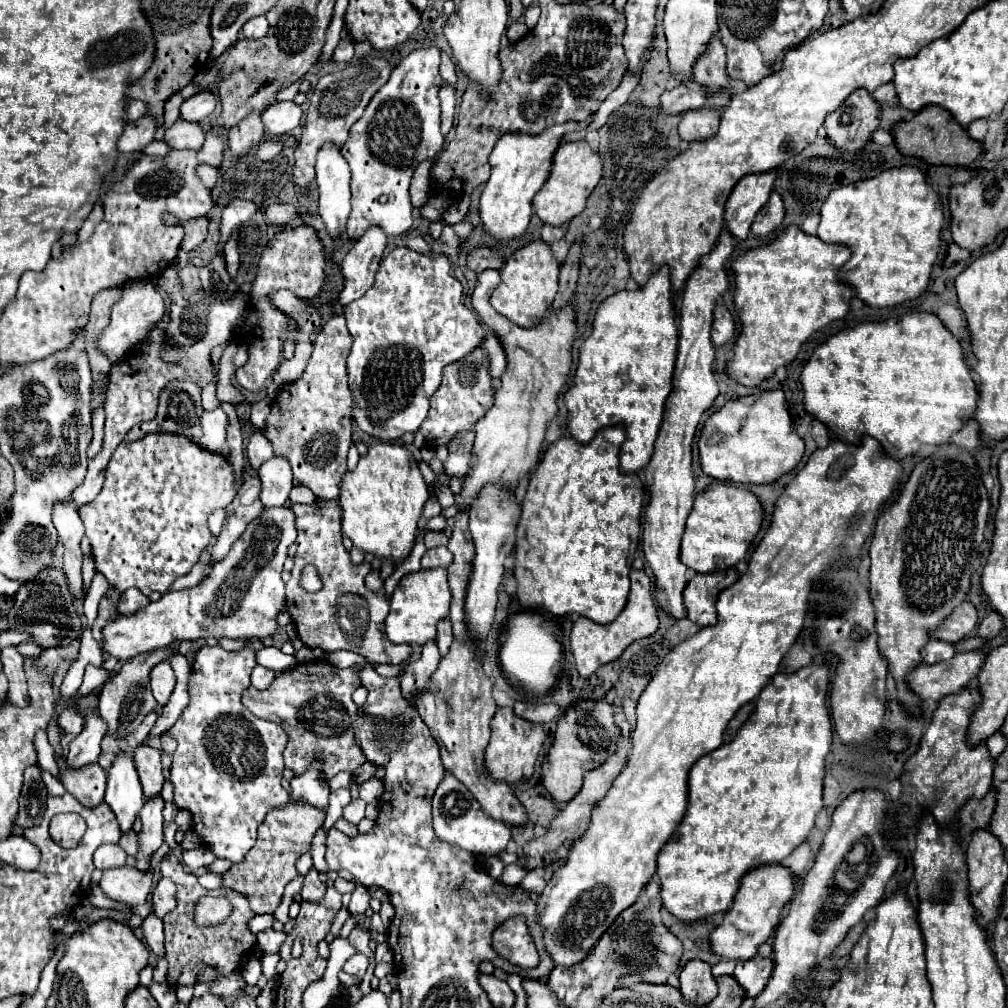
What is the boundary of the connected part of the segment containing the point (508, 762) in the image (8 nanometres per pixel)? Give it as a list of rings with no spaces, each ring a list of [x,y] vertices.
[[[497,707],[491,719],[491,739],[485,749],[485,765],[489,769],[489,775],[493,779],[507,781],[507,783],[519,783],[523,779],[529,779],[533,775],[535,761],[539,757],[545,739],[547,733],[539,723],[531,723],[515,715],[511,707]]]

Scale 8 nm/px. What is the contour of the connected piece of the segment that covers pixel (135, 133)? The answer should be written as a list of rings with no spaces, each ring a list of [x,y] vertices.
[[[145,115],[139,117],[137,121],[131,121],[123,135],[119,137],[119,151],[121,153],[131,153],[131,151],[143,151],[155,137],[157,131],[157,117],[155,115]]]

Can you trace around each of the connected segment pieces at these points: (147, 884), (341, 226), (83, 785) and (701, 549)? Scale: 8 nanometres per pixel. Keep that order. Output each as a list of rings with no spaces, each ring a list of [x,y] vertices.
[[[125,865],[119,869],[105,871],[99,881],[99,887],[111,901],[127,907],[137,907],[143,905],[151,893],[153,875],[155,875],[153,867],[141,871]]]
[[[323,145],[317,155],[317,213],[333,241],[339,241],[347,229],[351,213],[349,165],[337,145]]]
[[[57,759],[61,769],[61,783],[69,793],[77,797],[81,805],[95,807],[103,803],[103,793],[107,789],[107,773],[101,765],[87,765],[87,769],[67,769],[65,759]]]
[[[713,483],[703,493],[695,495],[693,509],[687,517],[687,527],[681,543],[681,563],[697,573],[711,573],[713,569],[728,569],[745,559],[749,545],[753,543],[761,527],[759,499],[737,485]]]

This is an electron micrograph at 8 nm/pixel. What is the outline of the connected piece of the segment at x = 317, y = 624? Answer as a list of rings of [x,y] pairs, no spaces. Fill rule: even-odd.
[[[315,499],[311,505],[291,503],[291,511],[295,513],[297,525],[297,553],[295,567],[291,571],[291,581],[287,583],[287,611],[291,613],[293,625],[297,629],[299,639],[305,647],[321,647],[323,651],[353,651],[363,655],[369,663],[393,663],[399,665],[411,655],[411,645],[393,643],[385,633],[385,617],[389,609],[389,599],[385,591],[373,593],[365,587],[363,579],[369,573],[371,565],[361,563],[353,565],[349,553],[343,547],[341,537],[341,505],[339,501]],[[313,565],[319,573],[323,587],[315,593],[305,591],[301,587],[301,571],[303,567]]]

